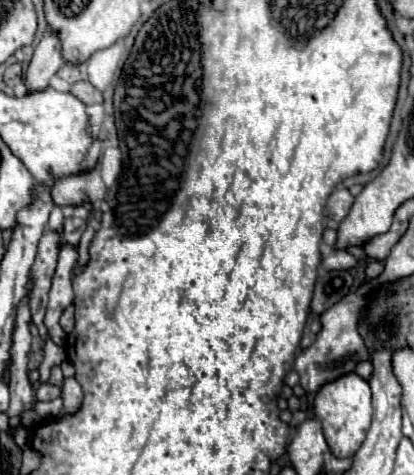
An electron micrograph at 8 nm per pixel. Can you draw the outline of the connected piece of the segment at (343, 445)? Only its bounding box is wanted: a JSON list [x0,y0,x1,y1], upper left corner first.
[313,372,373,458]

